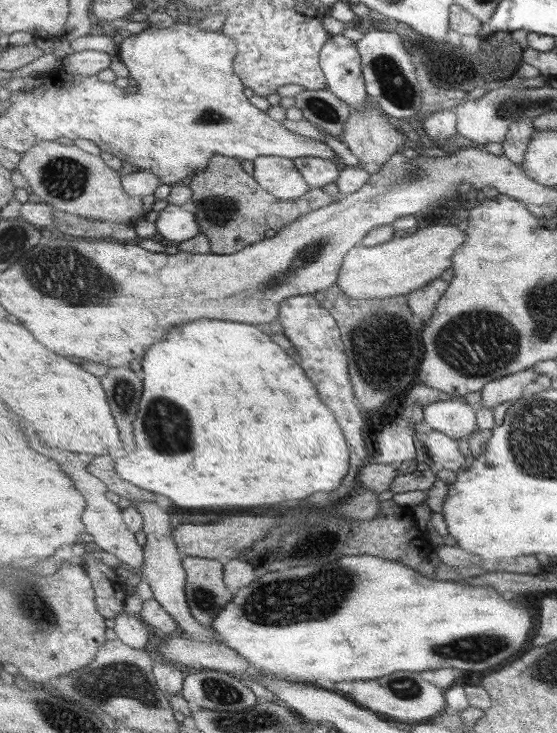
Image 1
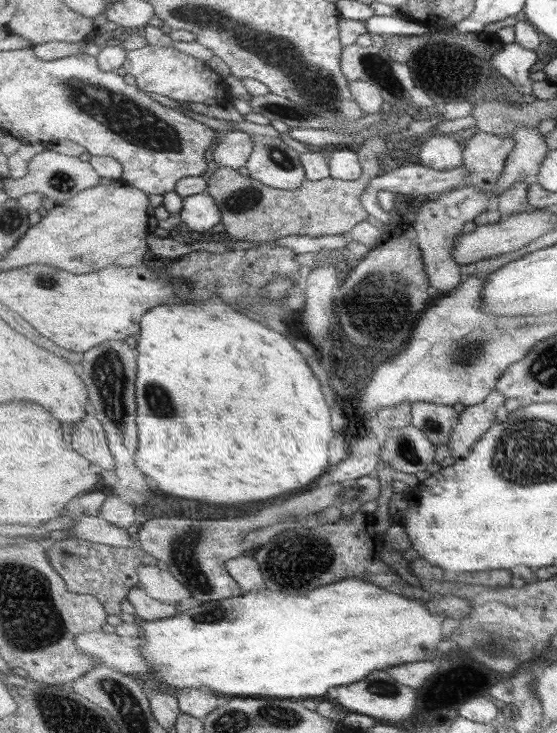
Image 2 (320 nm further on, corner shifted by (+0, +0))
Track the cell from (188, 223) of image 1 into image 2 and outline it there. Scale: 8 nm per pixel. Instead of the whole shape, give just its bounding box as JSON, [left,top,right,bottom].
[180,193,222,232]

